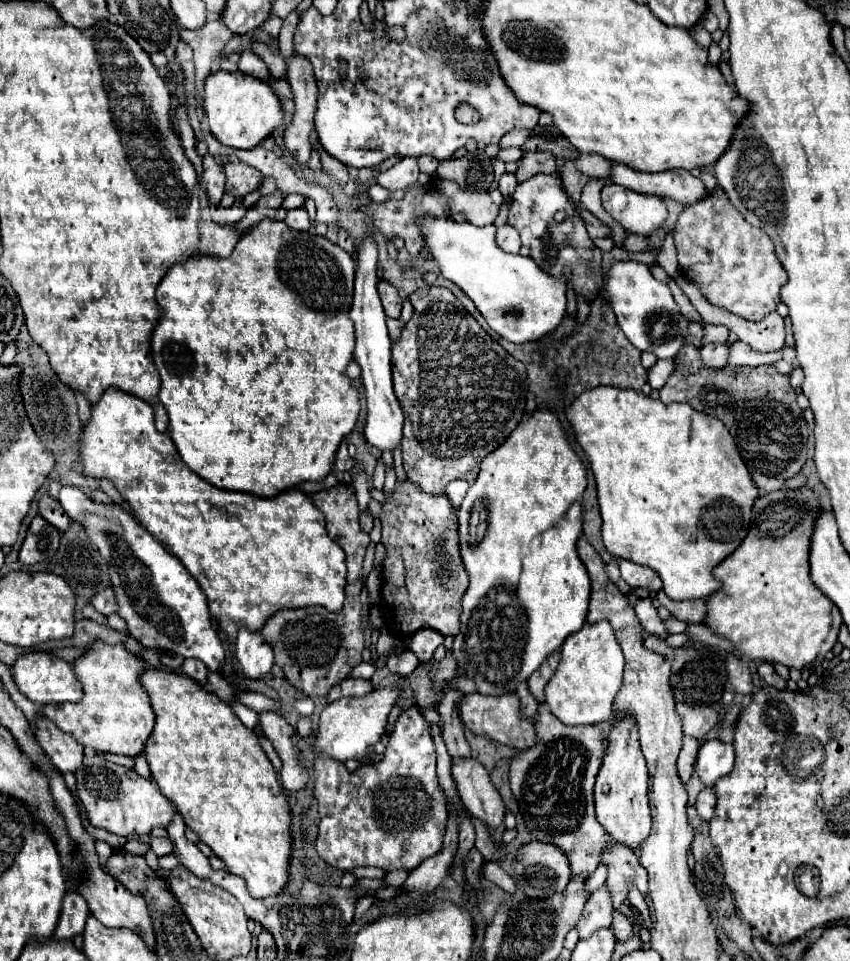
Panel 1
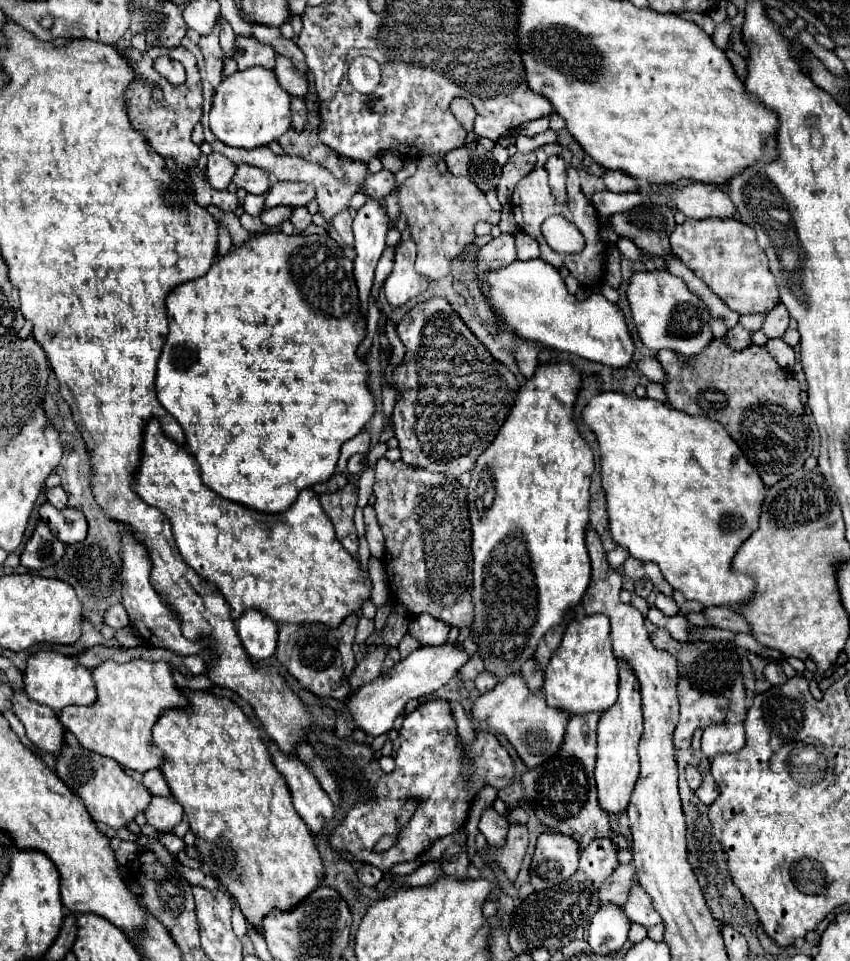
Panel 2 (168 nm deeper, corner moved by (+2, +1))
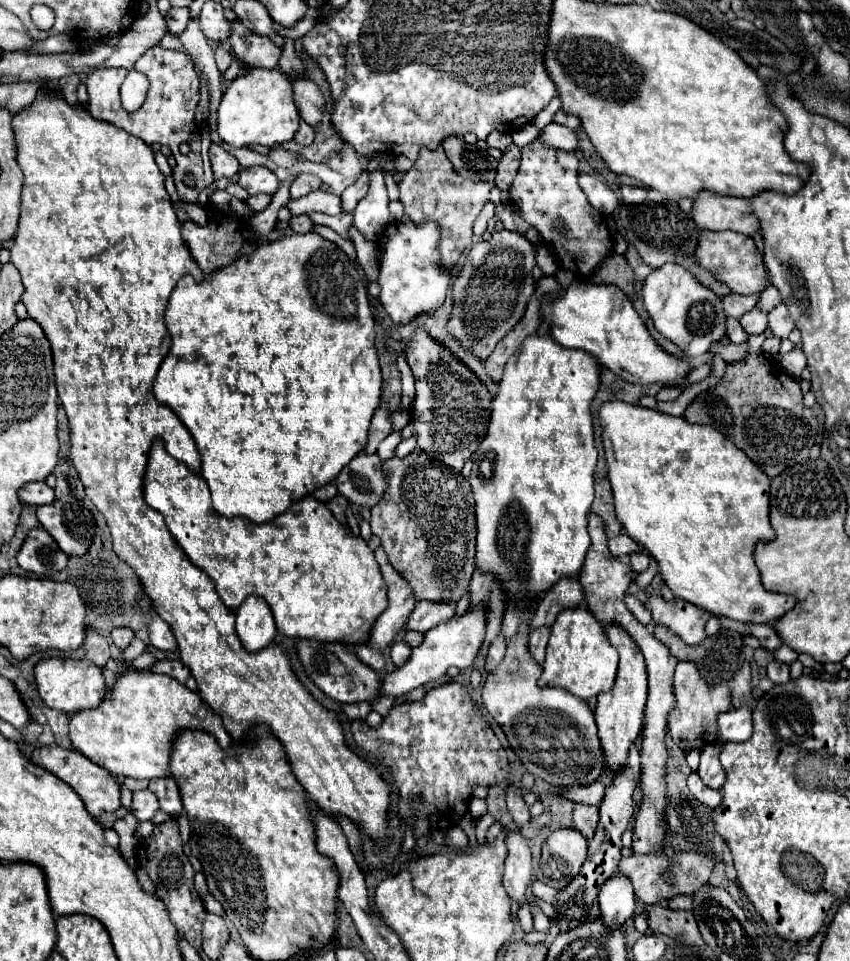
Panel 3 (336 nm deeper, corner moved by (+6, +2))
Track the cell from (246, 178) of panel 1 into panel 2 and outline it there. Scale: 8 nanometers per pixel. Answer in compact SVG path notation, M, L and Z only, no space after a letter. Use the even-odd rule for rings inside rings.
M249 164L237 166L233 182L237 184L237 188L243 188L249 194L265 194L269 190L267 172L263 172L257 166L249 166Z

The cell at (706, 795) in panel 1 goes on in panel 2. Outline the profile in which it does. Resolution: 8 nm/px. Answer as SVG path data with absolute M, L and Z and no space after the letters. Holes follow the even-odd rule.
M711 774L705 776L703 784L697 788L695 794L697 794L697 798L699 798L703 804L711 804L711 802L717 798L717 784L715 784L715 780L713 780Z

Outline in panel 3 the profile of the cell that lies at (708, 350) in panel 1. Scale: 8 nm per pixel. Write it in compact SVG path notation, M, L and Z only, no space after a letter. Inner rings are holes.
M753 307L753 309L747 311L739 321L741 321L743 329L745 329L749 335L765 333L765 329L767 329L767 311L763 311L763 309L759 309L759 307Z

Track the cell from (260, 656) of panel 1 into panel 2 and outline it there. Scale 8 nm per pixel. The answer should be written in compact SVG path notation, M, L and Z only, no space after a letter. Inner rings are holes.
M247 610L237 620L237 632L241 644L253 662L267 660L275 654L277 628L279 628L277 622L273 622L269 616L255 610Z

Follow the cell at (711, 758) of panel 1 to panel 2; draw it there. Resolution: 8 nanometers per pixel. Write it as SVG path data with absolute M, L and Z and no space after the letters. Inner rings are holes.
M717 724L717 726L709 726L703 732L703 740L701 740L701 752L707 760L713 760L713 756L717 754L731 754L741 750L745 744L745 730L743 724Z

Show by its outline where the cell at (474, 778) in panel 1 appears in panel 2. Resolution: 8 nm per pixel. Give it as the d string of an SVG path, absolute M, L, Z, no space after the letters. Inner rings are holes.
M493 806L485 808L479 820L479 832L487 838L487 844L501 846L507 836L507 830L509 830L509 822L501 814L497 814Z

